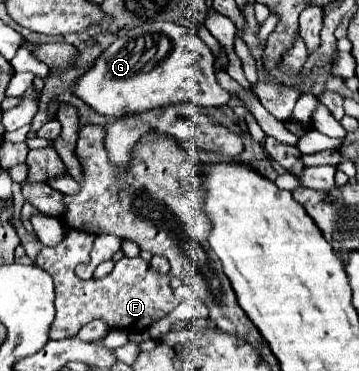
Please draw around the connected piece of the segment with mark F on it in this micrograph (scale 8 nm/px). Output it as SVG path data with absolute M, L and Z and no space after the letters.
M60 245L44 247L36 257L36 265L50 273L56 287L56 317L50 327L50 339L74 337L82 325L96 319L104 321L110 329L130 329L128 333L144 331L176 307L170 277L156 273L142 257L122 257L108 277L88 281L74 275L74 261L70 261L68 253L60 253Z

